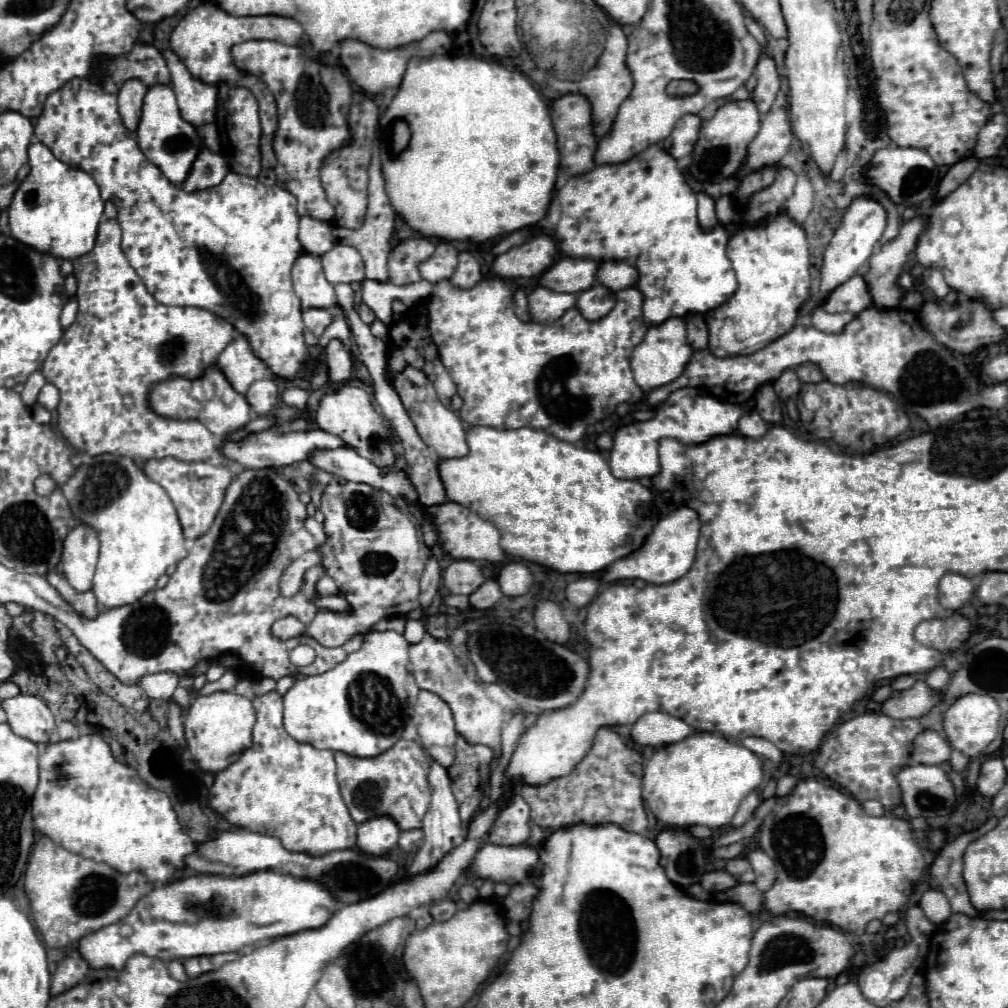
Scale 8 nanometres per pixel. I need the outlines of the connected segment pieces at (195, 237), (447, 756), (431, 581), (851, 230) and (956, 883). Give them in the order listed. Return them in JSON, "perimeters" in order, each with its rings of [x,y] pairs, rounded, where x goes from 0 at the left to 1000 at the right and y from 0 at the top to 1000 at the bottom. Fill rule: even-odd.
{"perimeters":[[[[84,77],[68,79],[47,97],[45,107],[37,117],[35,135],[61,161],[88,171],[100,187],[100,196],[116,202],[116,220],[122,228],[120,248],[156,300],[168,304],[193,304],[223,315],[245,335],[251,351],[275,375],[295,375],[307,361],[309,351],[301,335],[303,323],[299,317],[299,300],[289,284],[291,258],[299,252],[299,242],[295,238],[295,196],[289,190],[283,190],[277,185],[257,183],[255,177],[233,171],[227,171],[223,179],[211,187],[184,190],[180,185],[170,183],[138,149],[134,133],[124,127],[118,115],[116,95]]],[[[418,685],[414,690],[414,698],[410,700],[408,706],[408,714],[414,720],[414,737],[424,744],[424,748],[432,756],[436,756],[439,762],[445,762],[449,756],[453,758],[453,734],[455,732],[460,734],[460,732],[451,726],[447,702],[434,688]]],[[[432,552],[426,554],[426,558],[422,560],[422,567],[418,571],[418,601],[424,603],[430,595],[430,591],[434,589],[436,585],[436,579],[438,579],[438,565],[436,565],[436,560],[432,556]]],[[[850,196],[846,198],[846,202],[840,206],[836,218],[834,218],[834,224],[828,228],[828,234],[824,236],[822,244],[818,246],[818,252],[816,252],[816,266],[814,266],[814,282],[813,282],[813,290],[805,292],[793,306],[793,312],[805,312],[809,306],[813,306],[814,302],[818,302],[820,294],[834,282],[838,282],[844,274],[852,272],[858,264],[860,264],[860,258],[866,250],[866,244],[868,240],[874,236],[876,228],[878,228],[878,222],[880,222],[880,212],[878,208],[874,206],[872,200],[864,198],[864,196]]],[[[981,813],[979,817],[975,817],[969,823],[957,825],[945,833],[941,833],[930,847],[928,855],[924,857],[924,871],[922,871],[922,879],[926,883],[934,883],[939,887],[939,893],[945,901],[945,905],[953,905],[959,909],[971,909],[971,905],[961,897],[961,889],[957,883],[957,875],[953,871],[953,863],[955,863],[955,845],[957,841],[971,829],[975,829],[979,823],[983,823],[987,817],[987,813]]]]}

